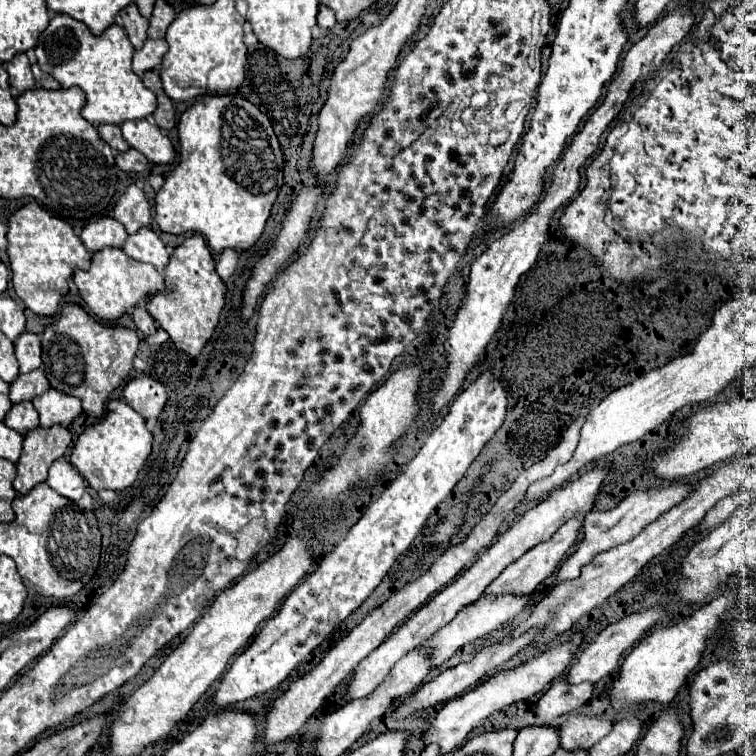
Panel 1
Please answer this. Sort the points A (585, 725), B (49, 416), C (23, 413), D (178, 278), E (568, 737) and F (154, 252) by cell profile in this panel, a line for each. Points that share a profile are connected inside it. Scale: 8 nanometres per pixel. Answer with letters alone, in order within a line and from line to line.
A E
B
C
D
F

